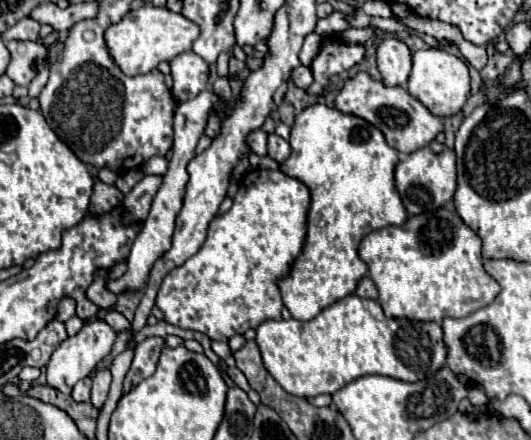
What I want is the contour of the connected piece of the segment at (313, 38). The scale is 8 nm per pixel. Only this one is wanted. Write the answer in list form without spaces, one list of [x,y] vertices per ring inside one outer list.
[[[311,32],[311,34],[307,34],[307,36],[305,36],[303,48],[301,48],[301,52],[299,52],[299,60],[301,60],[301,64],[303,64],[303,66],[307,66],[307,68],[311,66],[313,58],[319,54],[321,42],[323,42],[323,38],[321,38],[319,34],[315,34],[315,32]]]

